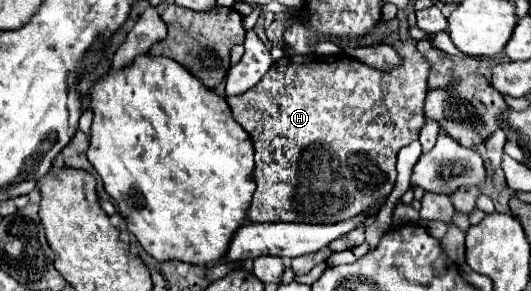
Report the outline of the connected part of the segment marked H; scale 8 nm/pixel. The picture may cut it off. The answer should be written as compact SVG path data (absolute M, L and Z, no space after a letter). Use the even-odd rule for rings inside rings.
M406 41L394 43L394 49L398 49L398 53L402 55L404 65L396 67L392 71L378 71L378 69L368 67L366 63L346 57L346 55L330 55L330 57L322 57L322 55L288 57L286 55L272 63L270 71L260 79L260 83L256 87L252 87L250 91L246 91L242 95L226 97L234 119L246 129L246 133L252 139L254 151L256 151L256 167L254 167L256 191L254 191L252 203L248 207L248 211L252 211L252 221L300 221L302 213L296 213L296 211L314 211L316 223L340 223L340 221L348 221L350 217L358 217L372 207L380 209L386 203L386 199L392 193L394 183L396 183L396 155L404 145L418 139L418 133L420 133L422 125L426 123L424 99L426 99L426 89L428 89L426 87L428 61L424 61L424 57L420 57L416 47Z

